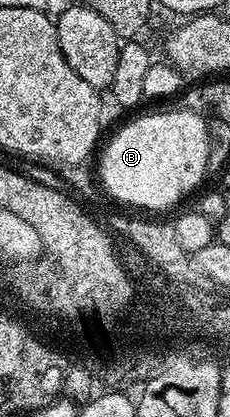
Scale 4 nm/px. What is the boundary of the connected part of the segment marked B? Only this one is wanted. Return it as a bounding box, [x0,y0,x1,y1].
[98,111,208,211]

